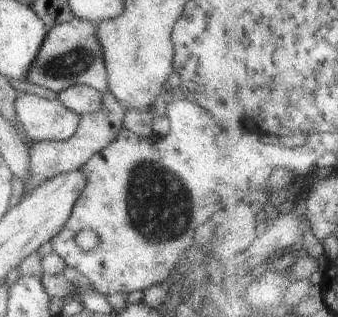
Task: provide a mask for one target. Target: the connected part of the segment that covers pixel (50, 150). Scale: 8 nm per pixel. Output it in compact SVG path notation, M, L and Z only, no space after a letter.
M111 92L101 95L102 105L94 113L84 113L80 115L78 126L75 133L68 140L60 141L38 141L38 143L28 143L28 155L30 155L30 179L24 184L25 190L36 187L38 183L54 177L58 173L67 173L78 170L88 159L104 149L112 139L118 135L118 131L126 113L125 105L120 102Z

